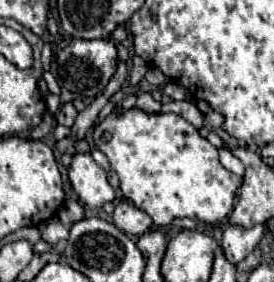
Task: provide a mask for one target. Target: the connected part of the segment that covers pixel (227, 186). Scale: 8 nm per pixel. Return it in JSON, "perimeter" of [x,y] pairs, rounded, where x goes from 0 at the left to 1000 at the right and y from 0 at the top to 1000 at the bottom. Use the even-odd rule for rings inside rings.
{"perimeter":[[[420,387],[376,436],[347,450],[339,493],[347,493],[347,514],[391,550],[405,599],[434,621],[449,691],[478,706],[493,734],[544,755],[566,805],[609,805],[661,770],[690,770],[690,777],[719,777],[748,791],[799,791],[847,748],[858,677],[880,656],[872,628],[828,606],[799,578],[792,528],[755,493],[741,493],[726,465],[697,436],[682,436],[661,408],[639,408],[639,401],[544,408],[507,387],[471,387],[471,394]],[[383,465],[405,472],[398,500],[369,500]]]}

